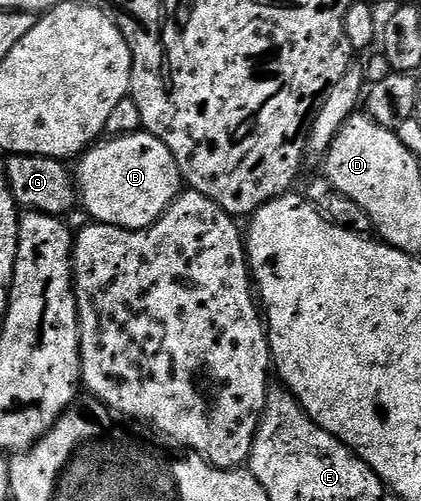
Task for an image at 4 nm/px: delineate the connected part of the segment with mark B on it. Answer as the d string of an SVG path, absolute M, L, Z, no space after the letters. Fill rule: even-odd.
M146 132L100 141L78 159L77 165L77 198L81 206L95 217L92 219L96 223L120 226L122 230L146 230L148 226L152 226L175 203L185 186L177 160L173 160L173 152L169 152L169 148L161 144L157 136Z

